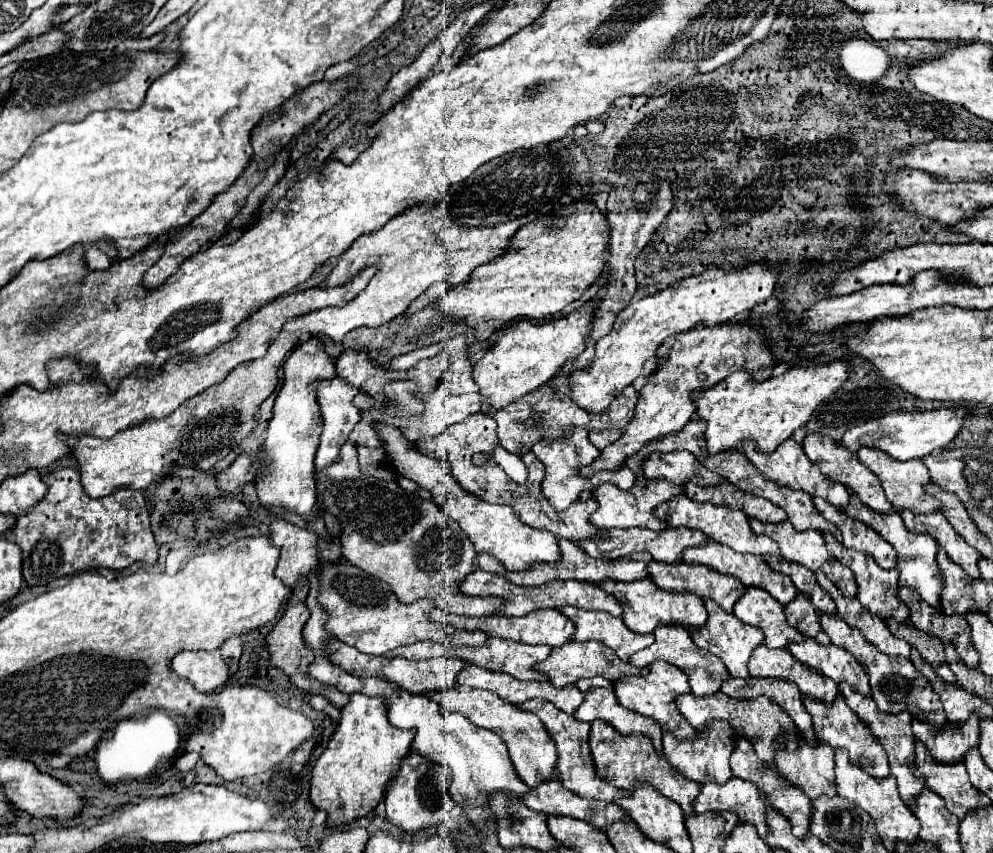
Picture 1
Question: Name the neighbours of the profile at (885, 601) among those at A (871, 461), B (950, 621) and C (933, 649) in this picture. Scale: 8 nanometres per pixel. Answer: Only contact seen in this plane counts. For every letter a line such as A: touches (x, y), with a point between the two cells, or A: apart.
A: apart
B: touches (903, 602)
C: touches (896, 619)

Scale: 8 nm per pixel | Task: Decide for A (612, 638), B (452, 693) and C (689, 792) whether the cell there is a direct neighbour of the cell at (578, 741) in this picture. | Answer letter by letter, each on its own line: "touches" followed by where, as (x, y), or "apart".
A: apart
B: touches (547, 732)
C: touches (594, 766)

